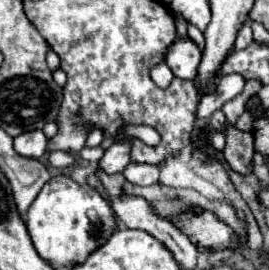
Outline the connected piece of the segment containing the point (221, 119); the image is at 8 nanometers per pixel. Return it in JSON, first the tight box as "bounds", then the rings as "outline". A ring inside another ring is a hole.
{"bounds":[211,110,253,176],"outline":[[[223,110],[213,112],[211,126],[213,126],[213,130],[221,132],[227,138],[227,144],[223,150],[227,164],[241,176],[249,176],[253,172],[253,136],[251,136],[251,132],[241,132],[235,126],[227,124]]]}

